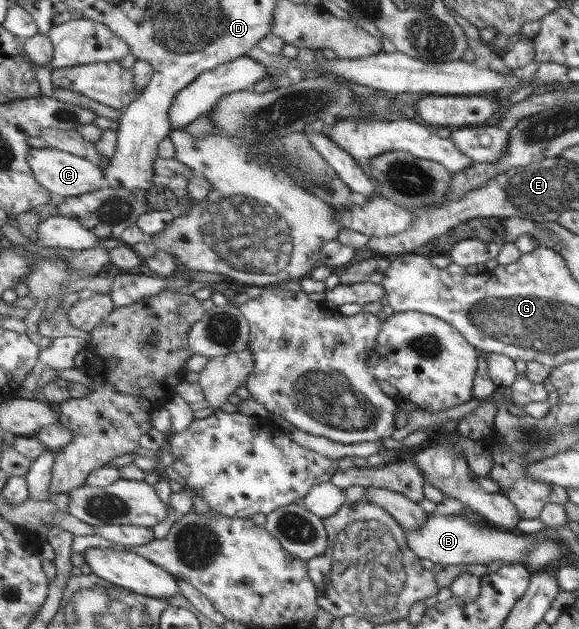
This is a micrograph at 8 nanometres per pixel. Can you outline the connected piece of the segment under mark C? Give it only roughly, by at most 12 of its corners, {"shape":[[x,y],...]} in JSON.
{"shape":[[62,148],[28,149],[37,180],[57,197],[107,186],[104,169]]}

